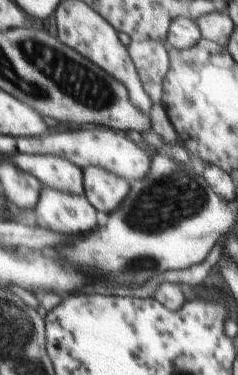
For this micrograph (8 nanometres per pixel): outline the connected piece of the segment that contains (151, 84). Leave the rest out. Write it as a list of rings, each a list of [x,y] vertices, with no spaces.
[[[166,40],[132,41],[128,51],[136,64],[146,93],[155,104],[163,103],[163,83],[170,71],[170,47]]]

